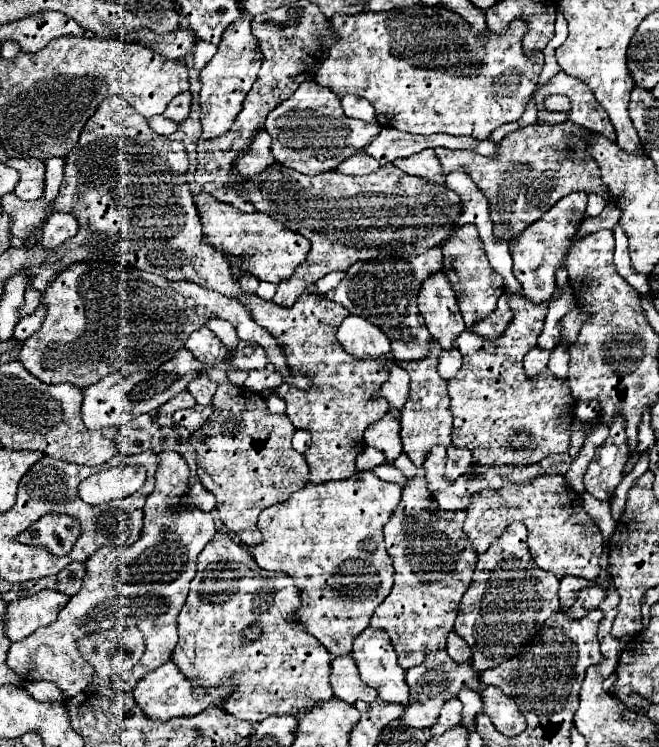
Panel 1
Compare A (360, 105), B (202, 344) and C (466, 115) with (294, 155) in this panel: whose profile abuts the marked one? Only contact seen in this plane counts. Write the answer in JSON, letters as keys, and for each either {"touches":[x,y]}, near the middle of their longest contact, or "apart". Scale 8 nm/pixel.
{"A":{"touches":[354,118]},"B":"apart","C":{"touches":[327,88]}}

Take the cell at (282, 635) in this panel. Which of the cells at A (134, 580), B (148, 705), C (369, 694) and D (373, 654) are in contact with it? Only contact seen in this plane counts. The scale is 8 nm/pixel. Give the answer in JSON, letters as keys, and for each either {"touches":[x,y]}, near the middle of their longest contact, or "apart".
{"A":{"touches":[185,599]},"B":{"touches":[201,686]},"C":{"touches":[329,675]},"D":"apart"}

